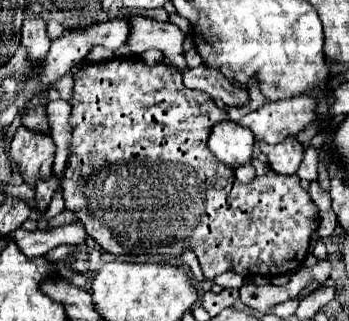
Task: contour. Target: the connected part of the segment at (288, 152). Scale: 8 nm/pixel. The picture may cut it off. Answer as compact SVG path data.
M289 135L289 139L285 139L277 145L259 143L259 147L269 157L271 169L281 175L293 175L303 161L303 145L293 135Z

